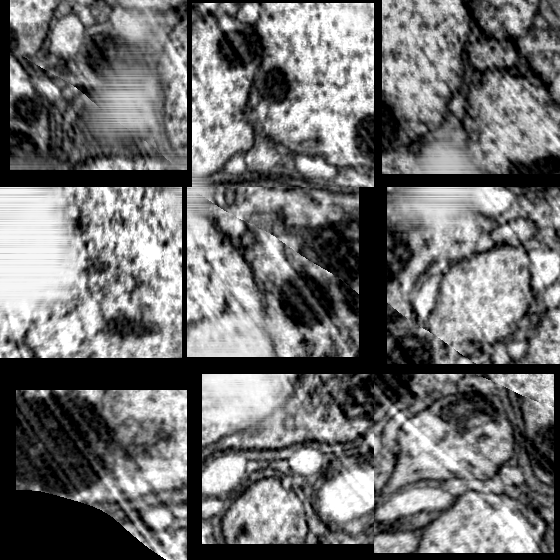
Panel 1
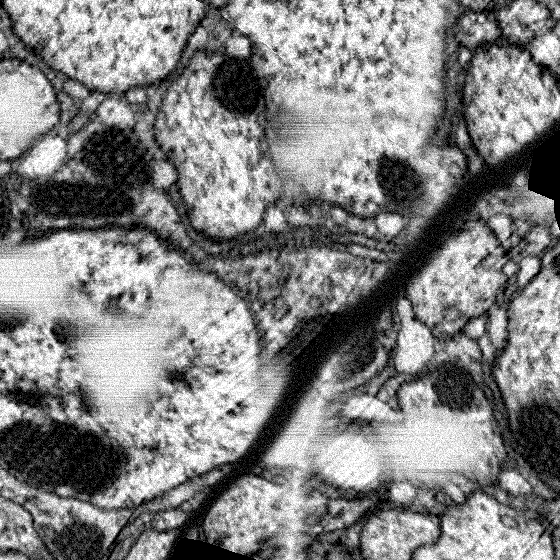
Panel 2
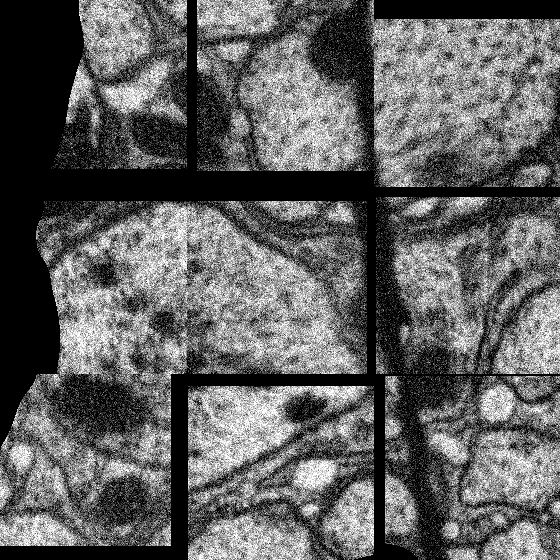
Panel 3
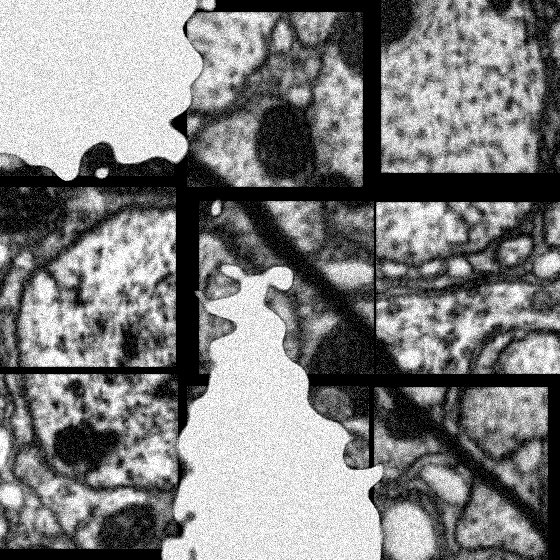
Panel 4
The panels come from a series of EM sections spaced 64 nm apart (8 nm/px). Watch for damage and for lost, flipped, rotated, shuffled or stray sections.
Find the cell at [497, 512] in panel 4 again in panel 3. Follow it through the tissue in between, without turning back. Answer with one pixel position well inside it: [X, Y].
[515, 466]

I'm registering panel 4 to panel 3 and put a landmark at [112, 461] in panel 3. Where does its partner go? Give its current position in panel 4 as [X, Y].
[109, 496]

